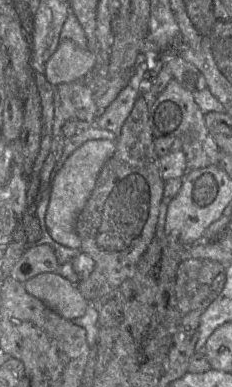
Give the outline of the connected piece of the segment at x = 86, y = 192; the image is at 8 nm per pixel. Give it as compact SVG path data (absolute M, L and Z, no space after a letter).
M108 139L87 141L66 159L54 176L45 220L52 239L57 243L68 248L81 249L81 241L76 231L78 216L88 201L103 166L115 151L115 141Z

